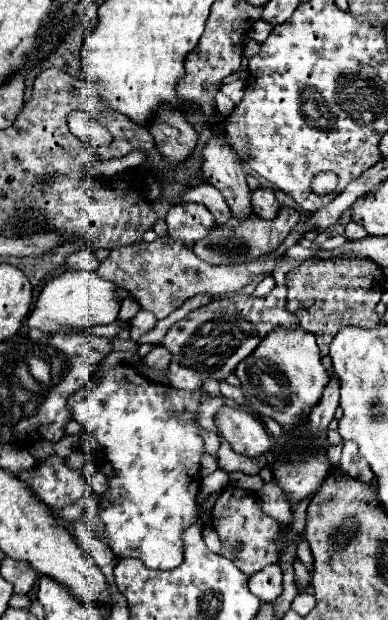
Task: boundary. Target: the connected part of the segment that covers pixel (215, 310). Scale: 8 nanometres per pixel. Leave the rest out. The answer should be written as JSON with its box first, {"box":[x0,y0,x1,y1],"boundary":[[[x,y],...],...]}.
{"box":[163,274,299,390],"boundary":[[[277,274],[277,286],[267,296],[247,296],[233,294],[231,298],[213,300],[187,314],[183,320],[173,324],[163,340],[163,346],[173,352],[173,362],[169,364],[169,384],[179,390],[195,390],[201,386],[203,378],[227,378],[235,366],[247,358],[261,338],[277,326],[297,328],[299,320],[285,310],[285,274]]]}

